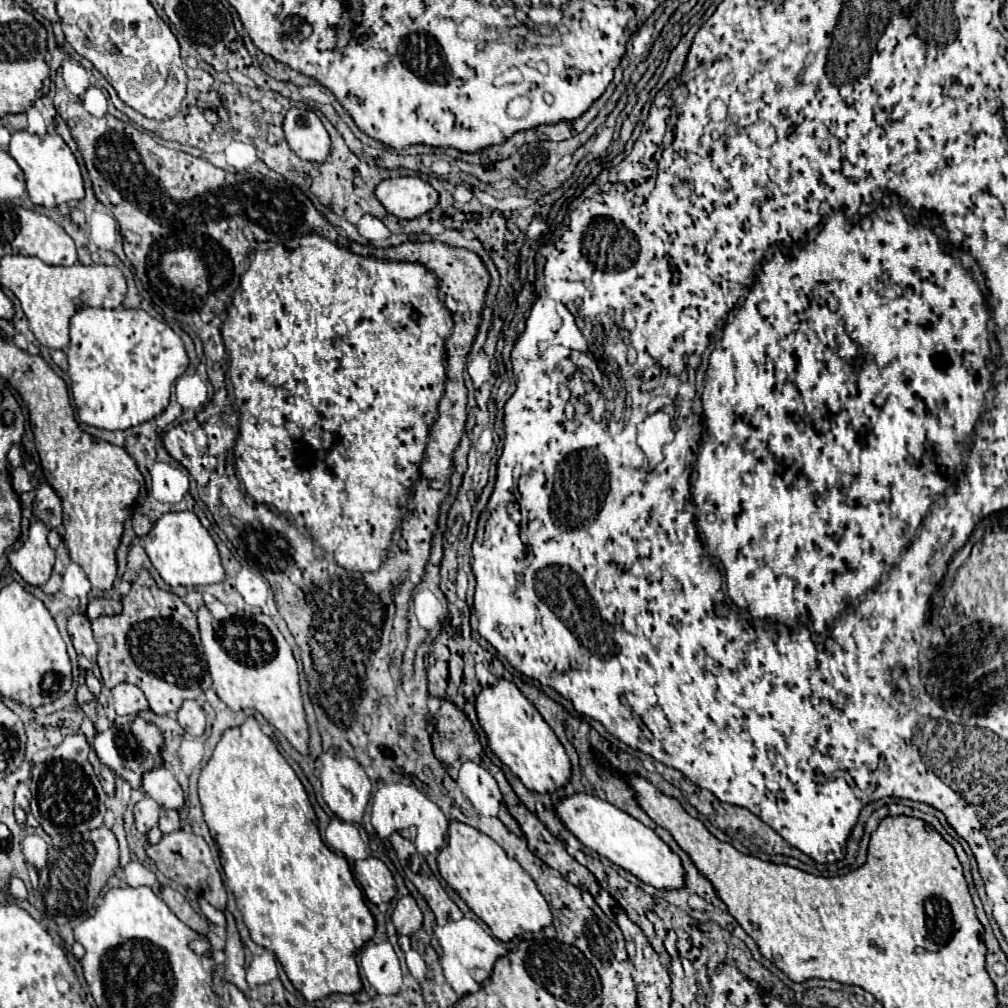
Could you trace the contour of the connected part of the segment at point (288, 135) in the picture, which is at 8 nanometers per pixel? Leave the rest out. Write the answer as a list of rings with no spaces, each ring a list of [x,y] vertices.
[[[289,109],[283,119],[283,131],[289,147],[297,153],[297,157],[317,163],[327,159],[331,141],[321,119],[315,115],[313,109]]]

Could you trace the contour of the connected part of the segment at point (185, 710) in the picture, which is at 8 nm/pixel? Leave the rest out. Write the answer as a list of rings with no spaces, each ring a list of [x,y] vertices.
[[[185,701],[177,713],[177,719],[179,719],[179,725],[189,735],[203,735],[205,715],[203,715],[203,709],[197,705],[197,701]]]

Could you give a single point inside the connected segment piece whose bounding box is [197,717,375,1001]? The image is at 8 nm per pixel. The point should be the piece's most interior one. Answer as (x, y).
(300, 900)

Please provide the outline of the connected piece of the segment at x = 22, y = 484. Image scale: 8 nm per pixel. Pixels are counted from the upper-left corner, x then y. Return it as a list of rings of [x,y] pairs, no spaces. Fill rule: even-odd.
[[[23,467],[13,469],[11,477],[13,477],[13,489],[15,489],[15,493],[17,493],[17,495],[21,495],[21,493],[25,493],[25,491],[29,491],[29,489],[31,489],[29,473],[27,473]]]

